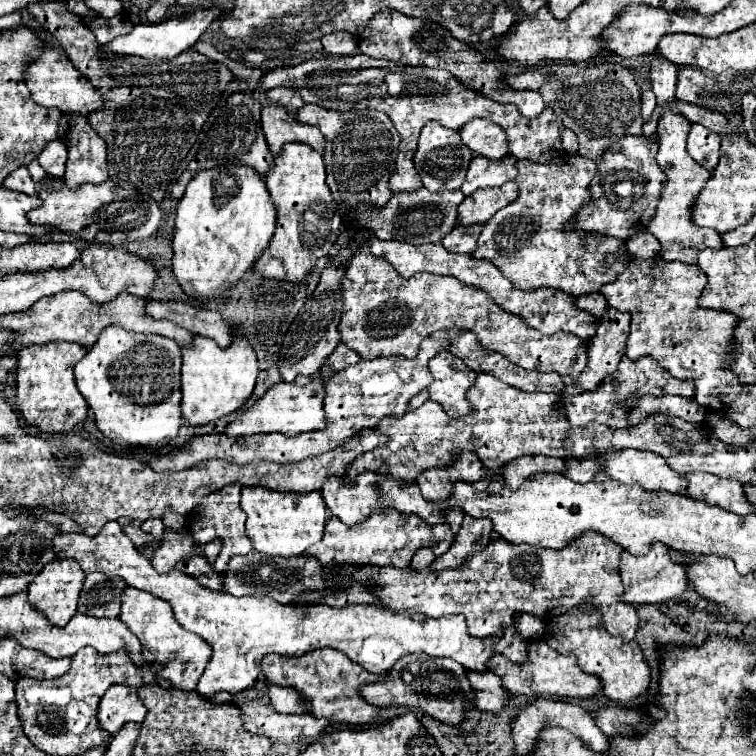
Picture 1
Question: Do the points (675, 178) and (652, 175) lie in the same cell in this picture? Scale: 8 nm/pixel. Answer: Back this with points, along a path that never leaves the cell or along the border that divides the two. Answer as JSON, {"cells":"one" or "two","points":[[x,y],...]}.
{"cells":"two","points":[[646,230],[646,225],[654,218],[655,206],[658,204],[663,184],[666,182],[666,176],[656,161],[659,142]]}

